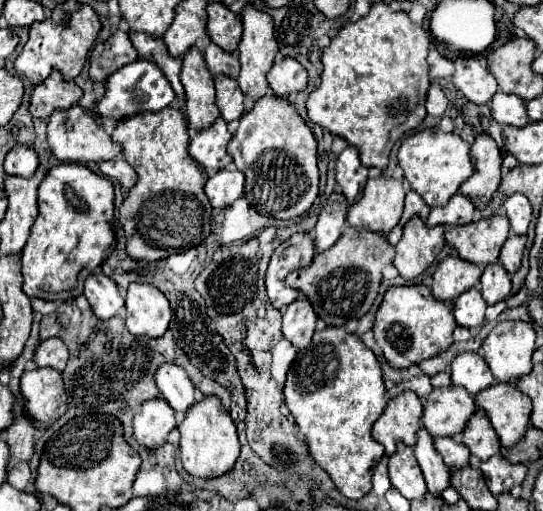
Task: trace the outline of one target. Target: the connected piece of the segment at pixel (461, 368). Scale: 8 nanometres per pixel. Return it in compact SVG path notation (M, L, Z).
M461 352L453 360L451 370L453 384L463 386L471 398L495 384L493 374L489 374L489 366L485 366L485 360L477 352Z

